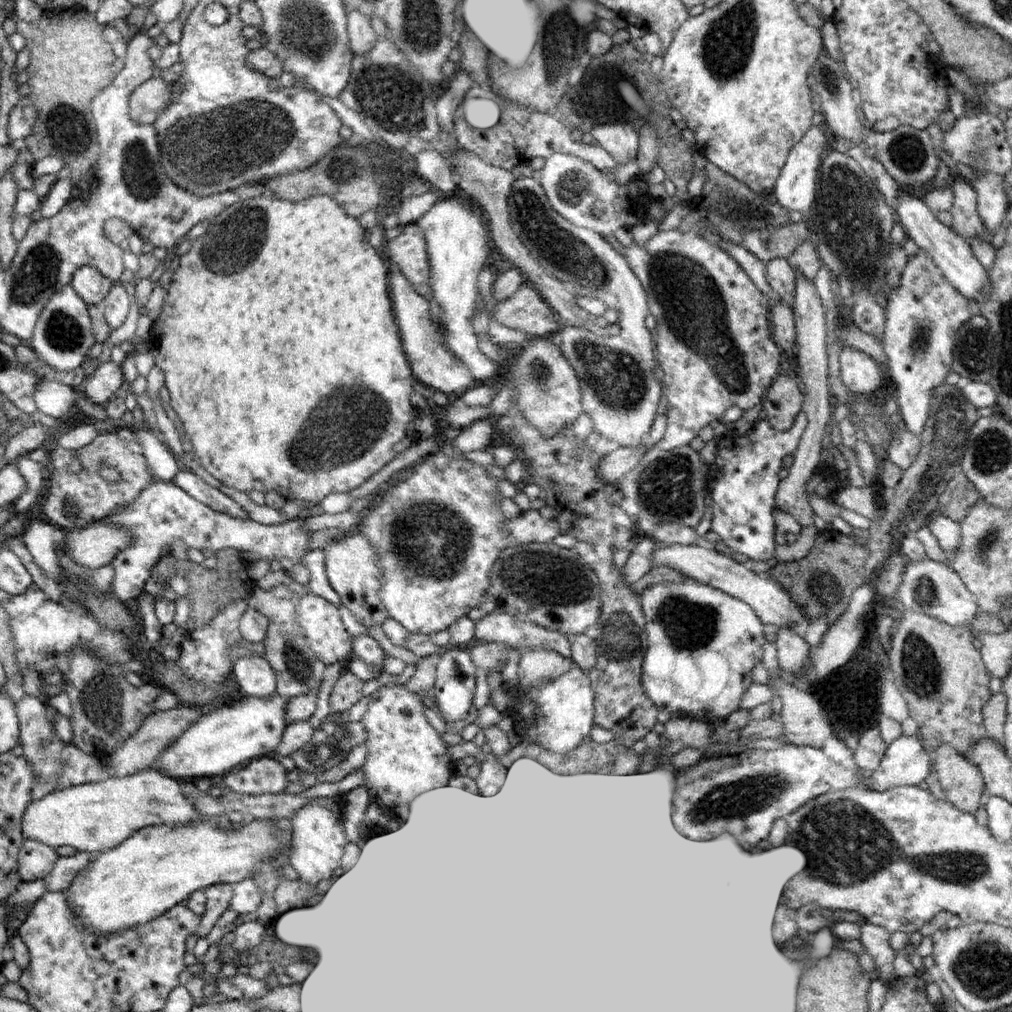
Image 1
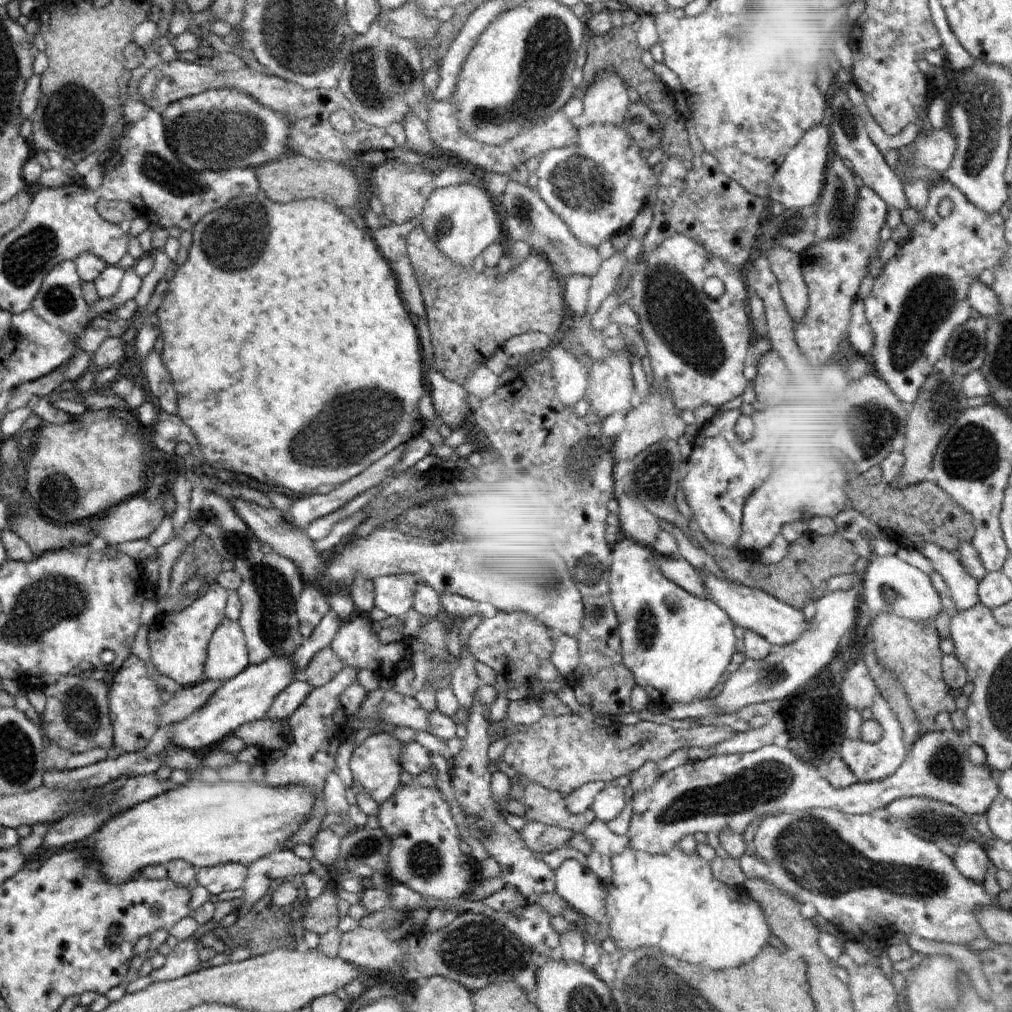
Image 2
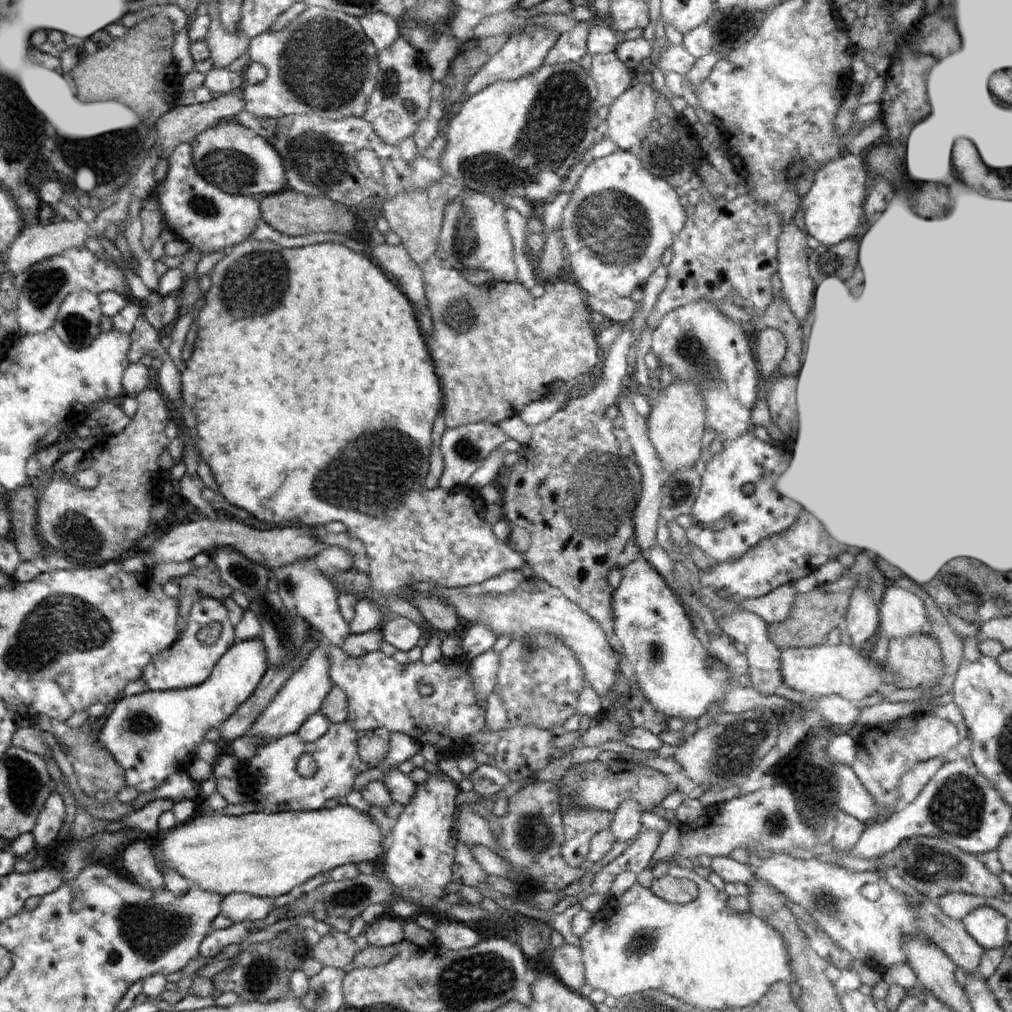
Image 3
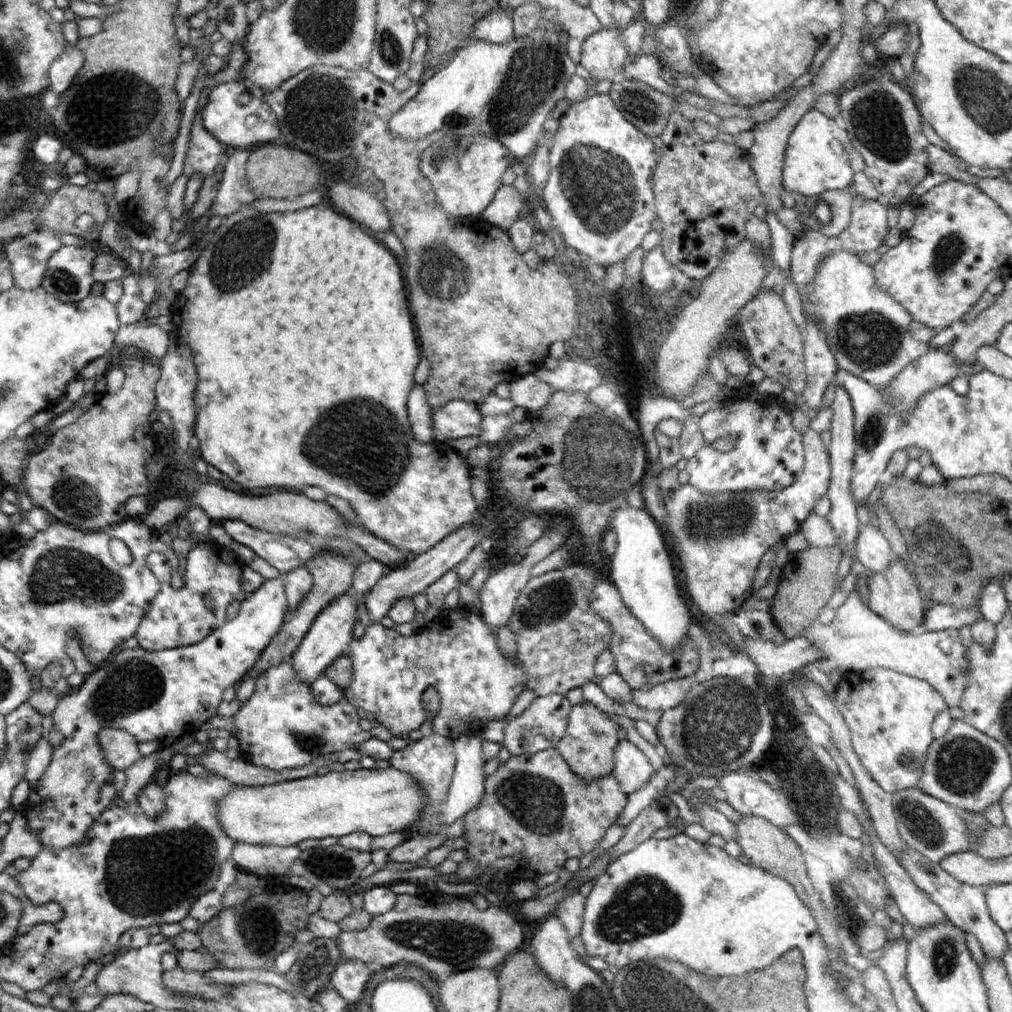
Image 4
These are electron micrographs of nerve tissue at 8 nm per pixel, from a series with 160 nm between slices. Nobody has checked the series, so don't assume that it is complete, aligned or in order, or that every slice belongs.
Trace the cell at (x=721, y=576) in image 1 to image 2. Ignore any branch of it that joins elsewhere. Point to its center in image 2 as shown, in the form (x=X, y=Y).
(x=778, y=623)

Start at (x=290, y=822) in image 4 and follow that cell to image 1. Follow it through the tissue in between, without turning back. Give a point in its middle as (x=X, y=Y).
(x=160, y=867)

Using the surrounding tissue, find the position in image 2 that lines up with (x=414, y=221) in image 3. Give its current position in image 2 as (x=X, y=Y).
(x=398, y=184)

